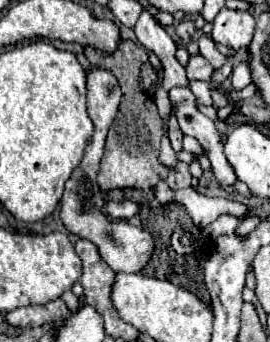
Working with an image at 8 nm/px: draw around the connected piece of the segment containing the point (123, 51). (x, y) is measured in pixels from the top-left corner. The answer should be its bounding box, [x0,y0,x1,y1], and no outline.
[85,40,191,192]

